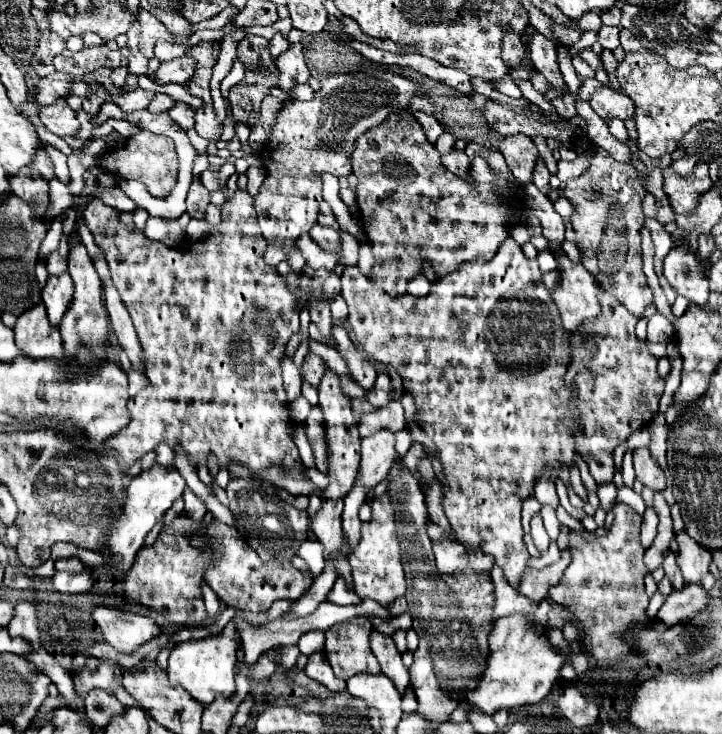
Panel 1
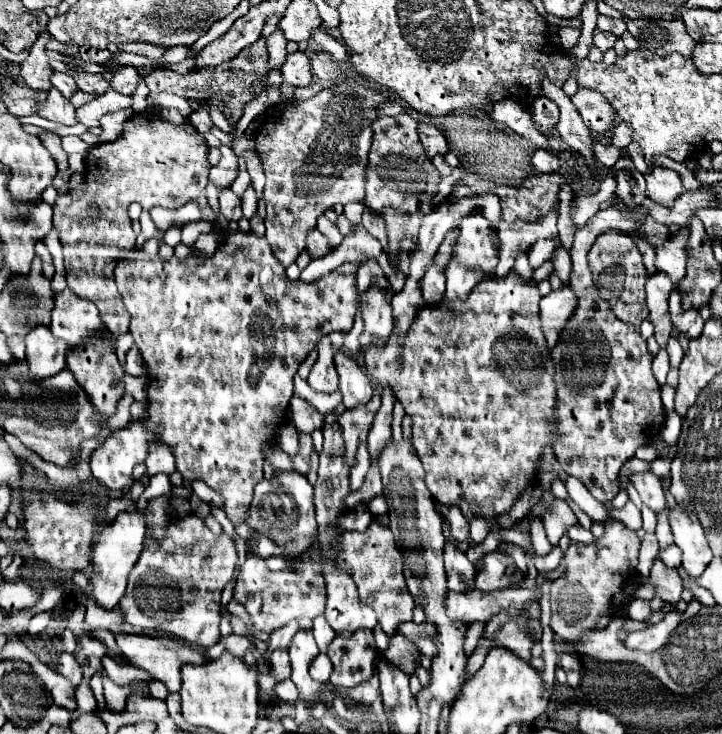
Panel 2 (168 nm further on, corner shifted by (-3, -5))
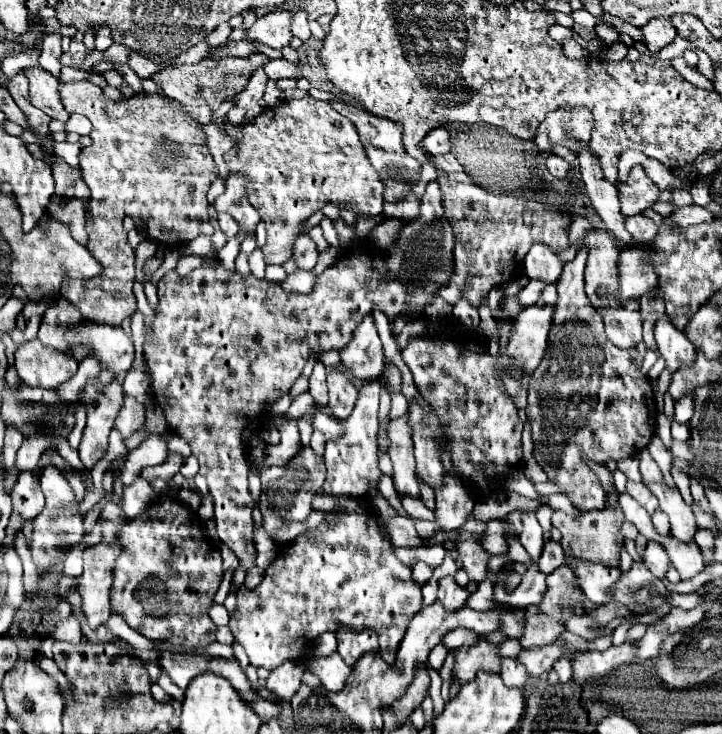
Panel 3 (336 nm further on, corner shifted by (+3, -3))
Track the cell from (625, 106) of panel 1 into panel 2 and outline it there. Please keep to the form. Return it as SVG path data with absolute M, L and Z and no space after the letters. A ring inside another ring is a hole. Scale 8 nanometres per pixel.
M578 89L578 93L572 97L572 103L590 131L602 133L612 125L612 105L608 105L608 101L600 97L600 93Z

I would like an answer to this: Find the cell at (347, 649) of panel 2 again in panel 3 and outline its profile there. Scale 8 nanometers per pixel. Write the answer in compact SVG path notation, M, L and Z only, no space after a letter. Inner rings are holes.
M334 653L330 657L312 659L308 663L308 671L316 673L320 677L320 685L324 689L340 691L352 673L352 667L346 667L346 663L342 663L342 657L338 653Z

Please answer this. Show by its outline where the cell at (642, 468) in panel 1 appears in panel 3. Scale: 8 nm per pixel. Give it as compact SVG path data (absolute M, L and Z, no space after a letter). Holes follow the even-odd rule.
M628 481L626 485L626 493L632 495L650 515L658 509L658 499L650 493L650 489L644 485L644 483L634 483L634 481Z

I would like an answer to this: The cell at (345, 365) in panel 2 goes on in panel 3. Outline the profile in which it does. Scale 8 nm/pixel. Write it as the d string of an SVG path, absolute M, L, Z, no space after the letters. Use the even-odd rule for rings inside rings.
M330 369L326 381L328 381L328 391L330 391L328 405L332 407L334 417L338 417L338 419L348 417L356 403L356 397L358 397L356 385L338 369Z

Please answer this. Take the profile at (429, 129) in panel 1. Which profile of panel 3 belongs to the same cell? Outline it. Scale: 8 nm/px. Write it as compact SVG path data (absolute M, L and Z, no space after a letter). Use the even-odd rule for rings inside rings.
M438 127L434 131L428 131L426 139L422 141L422 149L430 155L430 157L436 157L436 155L446 155L450 151L450 135L446 129Z

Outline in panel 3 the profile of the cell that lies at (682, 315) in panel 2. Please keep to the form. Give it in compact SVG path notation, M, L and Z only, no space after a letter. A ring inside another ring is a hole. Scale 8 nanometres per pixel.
M662 315L662 319L658 319L658 323L654 325L654 337L658 343L658 351L666 359L666 367L670 371L692 365L696 349L690 339L686 339L686 333L672 325L668 315Z

